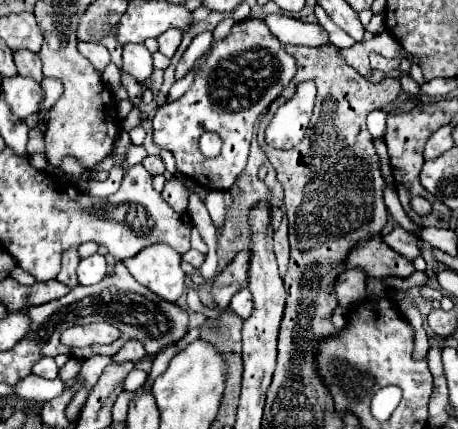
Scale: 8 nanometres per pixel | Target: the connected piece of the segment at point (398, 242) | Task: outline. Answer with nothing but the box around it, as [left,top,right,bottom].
[383,226,421,260]

